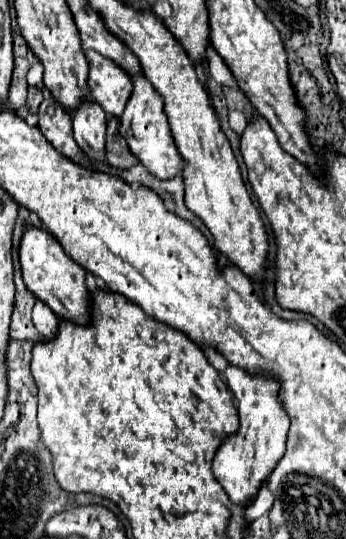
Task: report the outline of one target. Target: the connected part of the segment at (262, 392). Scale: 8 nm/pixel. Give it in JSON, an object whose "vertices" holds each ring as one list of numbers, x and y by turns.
{"vertices":[[229,366,223,372,223,376,235,400,239,402,237,410,239,410,241,424,235,434,229,434,223,438,213,458,213,474,219,480,219,484,225,488,233,504,247,506,255,500,269,472,273,472,277,462,283,458,283,452,287,448,289,418,277,400,279,384,275,384,275,380,249,376,245,370,237,366]]}

